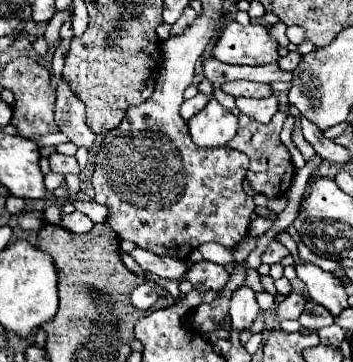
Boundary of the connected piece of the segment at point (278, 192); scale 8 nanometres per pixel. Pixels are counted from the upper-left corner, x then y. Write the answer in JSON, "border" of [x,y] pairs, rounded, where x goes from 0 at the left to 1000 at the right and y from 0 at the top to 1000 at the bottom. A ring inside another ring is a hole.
{"border":[[[785,312],[762,345],[739,345],[734,334],[722,334],[717,323],[705,318],[677,318],[677,356],[671,356],[671,373],[654,384],[649,406],[654,412],[671,412],[671,417],[688,417],[711,456],[705,456],[705,478],[700,478],[700,494],[711,500],[711,517],[722,533],[739,533],[751,539],[756,550],[779,550],[779,544],[796,544],[813,533],[813,522],[824,517],[824,500],[830,500],[830,483],[836,483],[836,461],[824,450],[824,434],[819,434],[819,417],[813,406],[796,395],[790,384],[790,367],[802,356],[802,340],[813,329],[813,312]]]}

